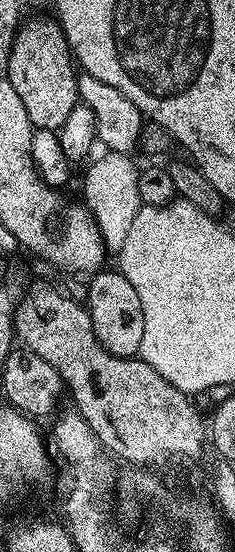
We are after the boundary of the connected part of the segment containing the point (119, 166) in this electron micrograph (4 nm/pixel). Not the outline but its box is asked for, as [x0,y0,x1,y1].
[83,152,142,252]

